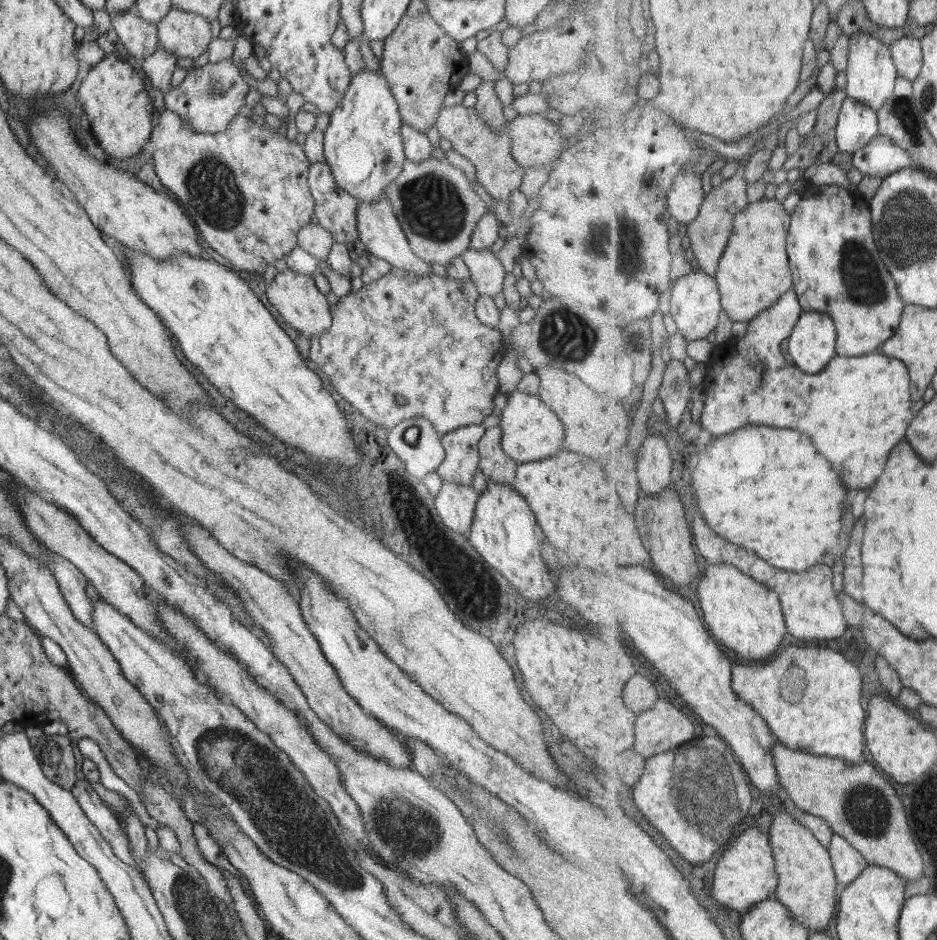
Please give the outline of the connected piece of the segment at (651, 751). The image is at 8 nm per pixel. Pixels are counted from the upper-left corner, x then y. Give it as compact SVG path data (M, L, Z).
M660 700L656 708L640 714L638 742L635 749L644 756L656 756L673 751L696 739L696 724L676 704Z

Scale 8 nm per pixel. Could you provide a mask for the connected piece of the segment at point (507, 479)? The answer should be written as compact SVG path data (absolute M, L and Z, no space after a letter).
M500 426L485 429L479 446L479 469L490 482L504 482L513 486L517 462L512 460L502 448L502 428Z

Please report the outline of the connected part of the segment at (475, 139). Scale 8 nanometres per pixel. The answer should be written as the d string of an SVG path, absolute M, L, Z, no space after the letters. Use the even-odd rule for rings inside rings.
M462 104L442 107L436 126L441 136L451 142L453 149L472 162L476 169L477 180L486 192L496 200L508 204L512 191L521 186L526 169L519 166L510 154L512 139L506 136L496 138L498 134L490 130L490 126L486 126L486 122L478 116L475 108Z

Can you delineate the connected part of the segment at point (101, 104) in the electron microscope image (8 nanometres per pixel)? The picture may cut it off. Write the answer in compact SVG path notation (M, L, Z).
M112 53L92 65L80 82L78 98L90 122L92 135L108 158L138 156L141 149L149 145L154 106L142 78L126 59Z

